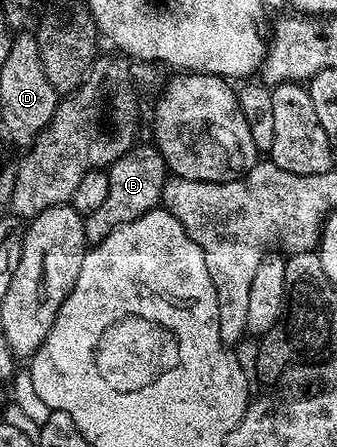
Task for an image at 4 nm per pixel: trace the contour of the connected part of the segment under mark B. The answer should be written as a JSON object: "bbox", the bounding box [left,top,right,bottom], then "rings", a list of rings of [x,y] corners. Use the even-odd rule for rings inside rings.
{"bbox":[84,145,167,243],"rings":[[[134,145],[132,150],[128,150],[123,157],[115,160],[113,165],[108,167],[107,197],[103,199],[100,208],[95,208],[84,215],[86,243],[101,242],[107,236],[111,236],[115,228],[123,228],[123,224],[131,224],[131,220],[139,220],[139,216],[162,205],[161,193],[167,181],[167,167],[156,145],[148,145]]]}

